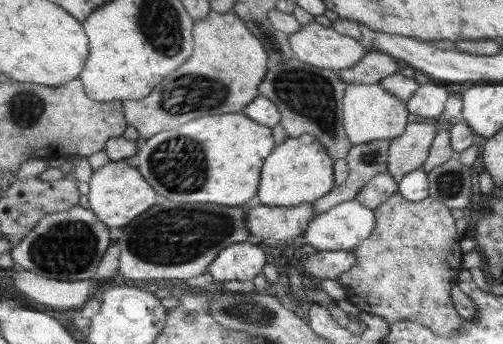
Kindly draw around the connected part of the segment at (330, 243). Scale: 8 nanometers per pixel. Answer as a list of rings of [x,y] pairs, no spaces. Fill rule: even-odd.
[[[354,198],[312,219],[303,238],[318,250],[351,250],[367,239],[374,228],[373,209]]]

